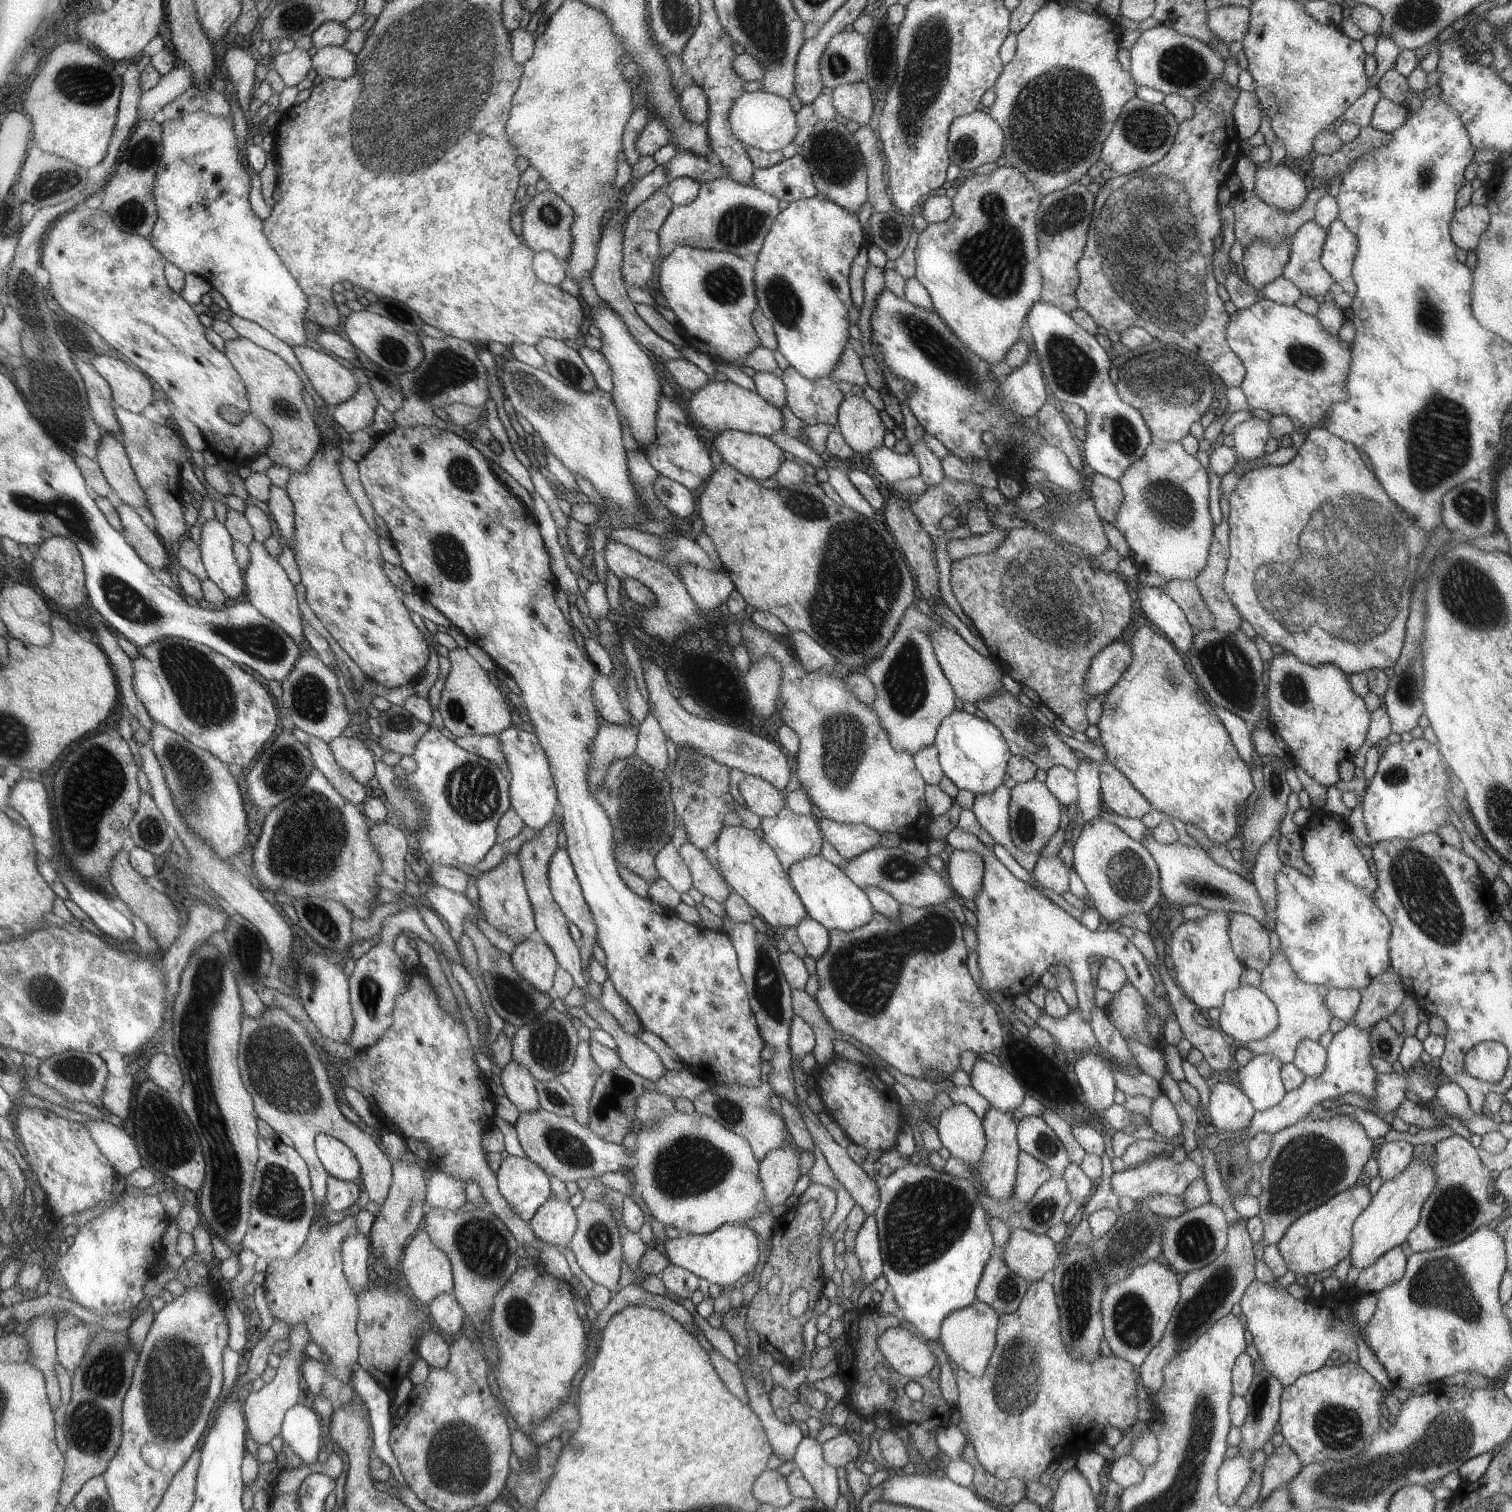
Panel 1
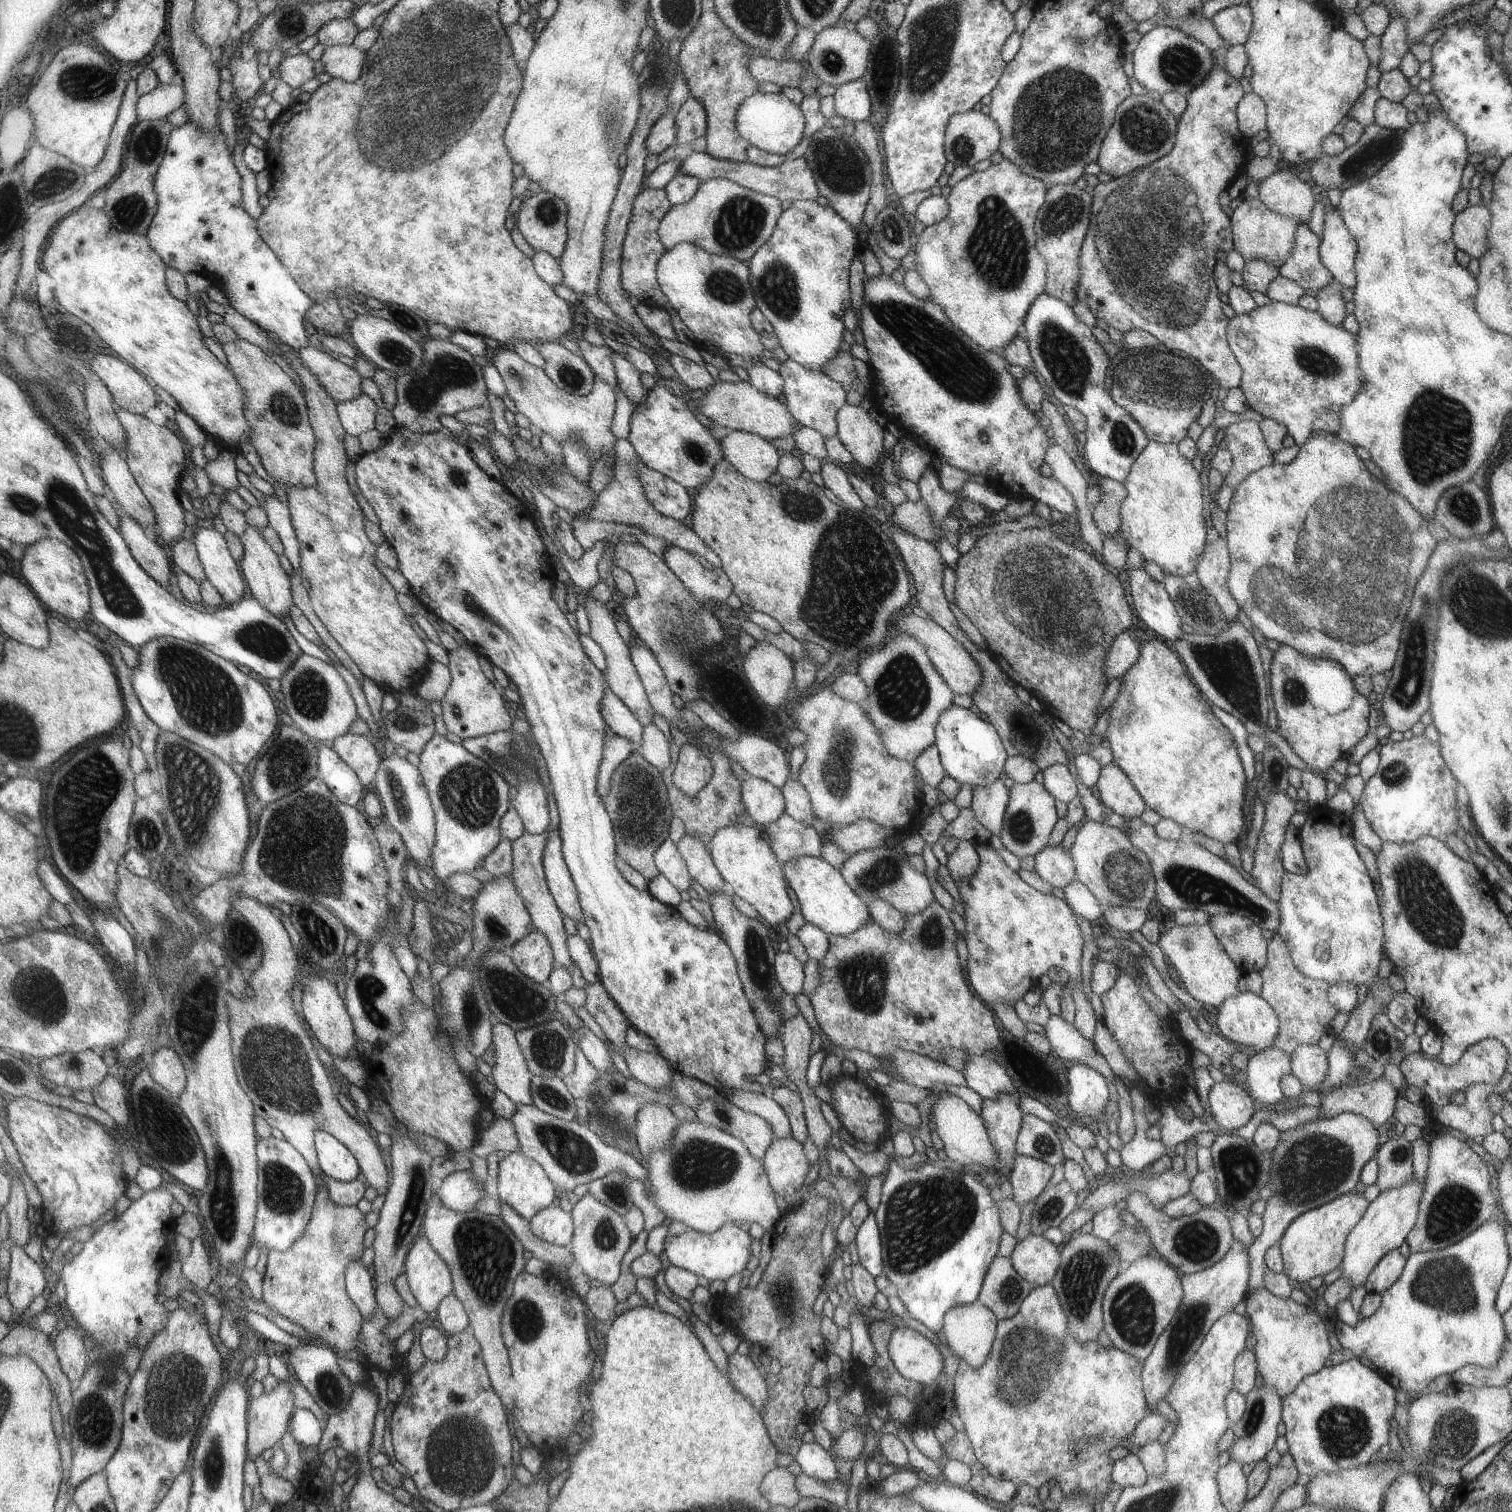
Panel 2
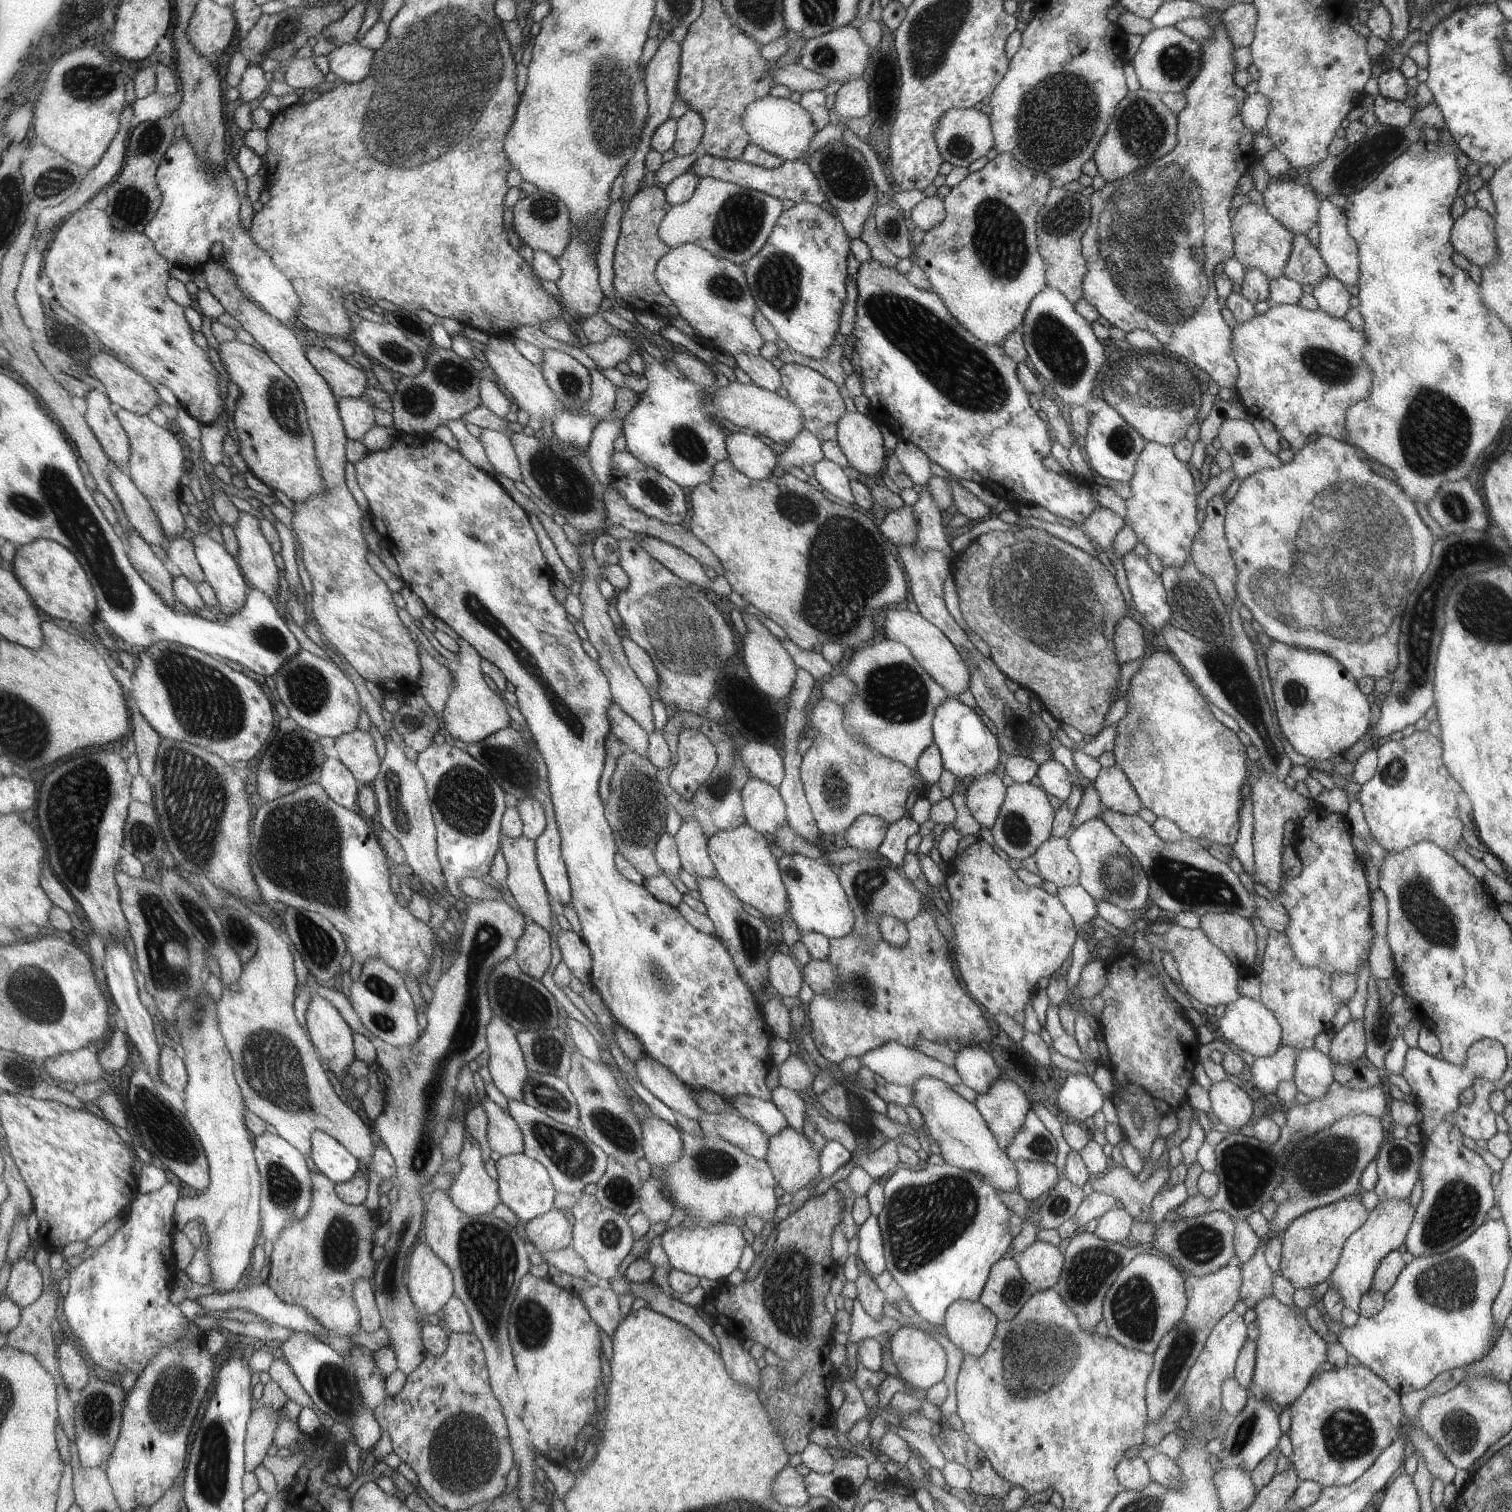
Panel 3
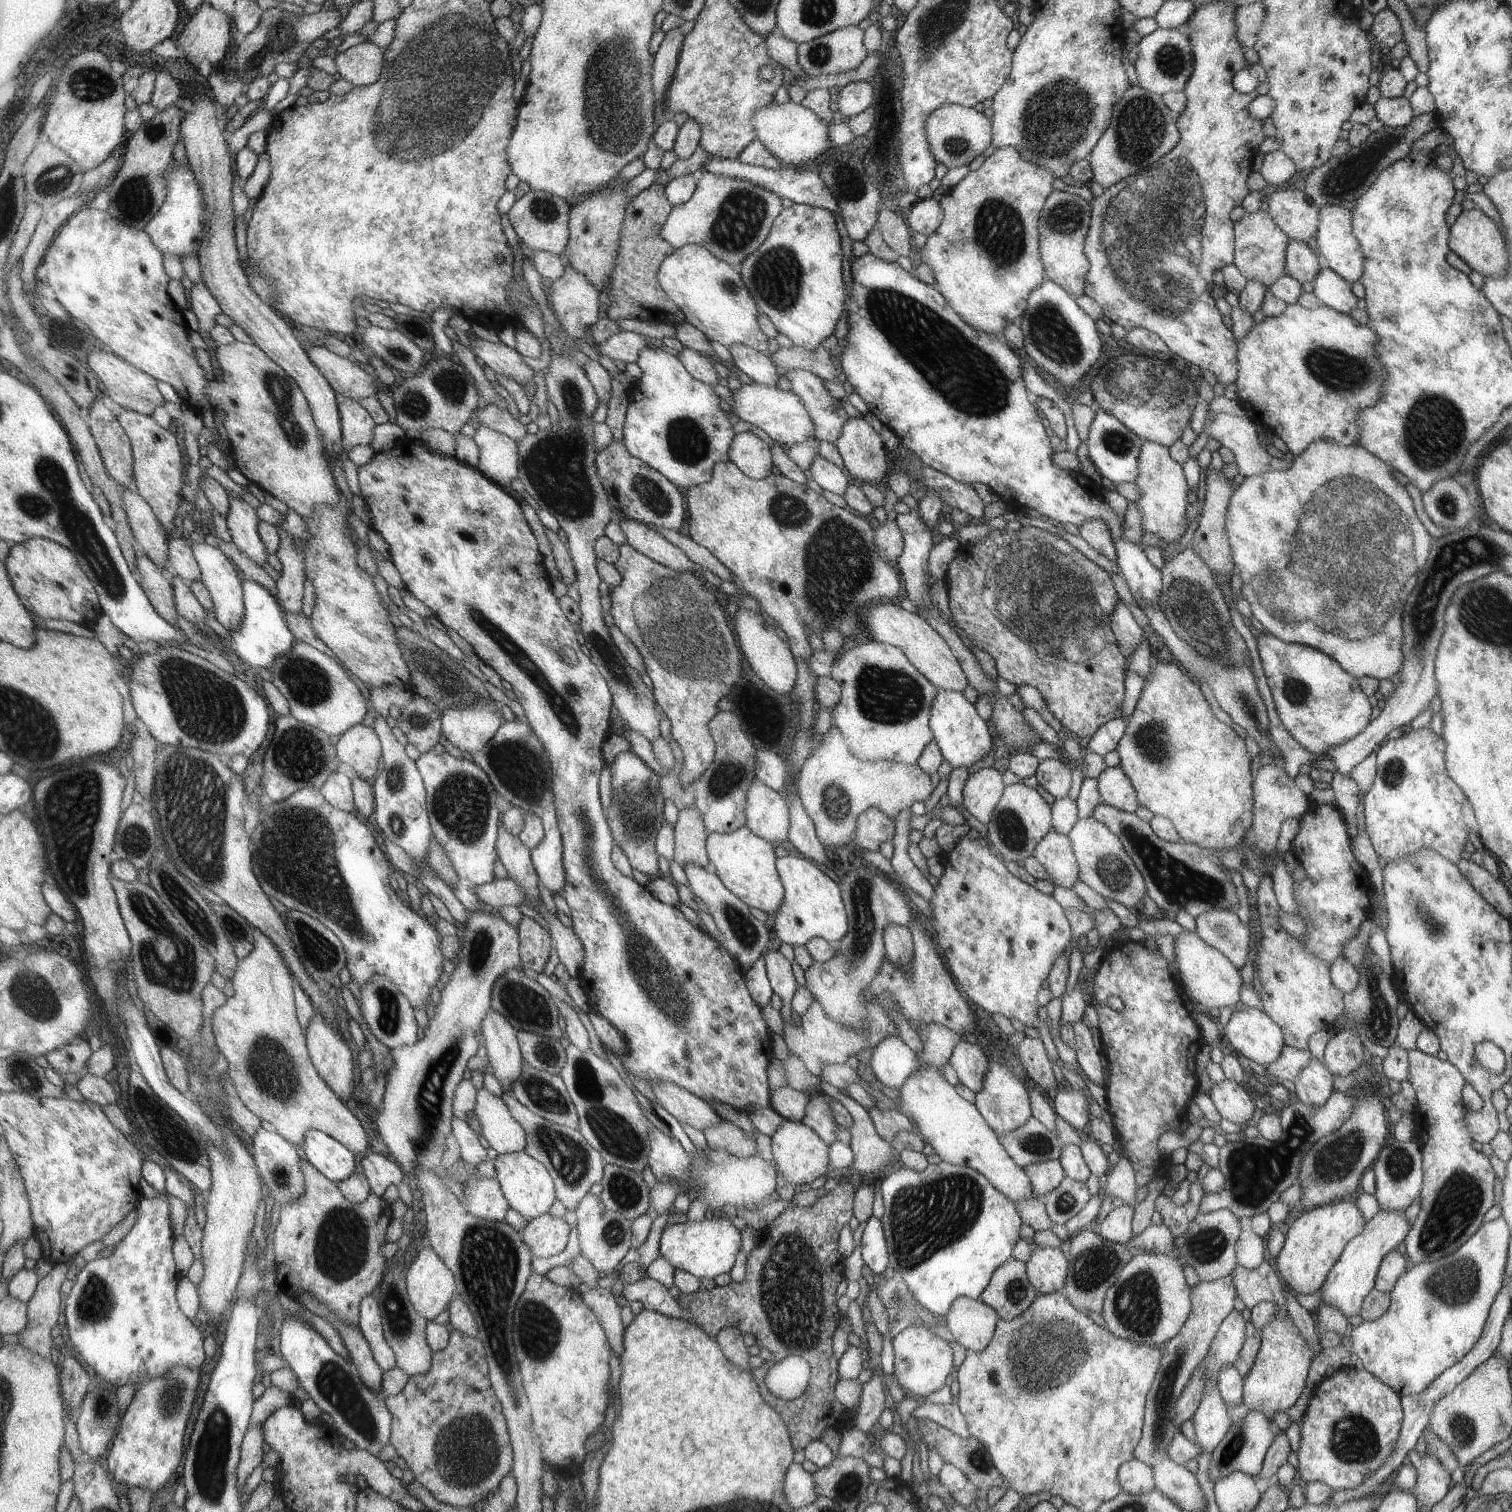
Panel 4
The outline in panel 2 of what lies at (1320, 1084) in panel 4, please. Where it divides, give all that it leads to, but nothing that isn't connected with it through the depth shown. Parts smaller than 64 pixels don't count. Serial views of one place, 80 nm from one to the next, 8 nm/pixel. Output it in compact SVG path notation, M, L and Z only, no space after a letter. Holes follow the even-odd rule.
M1299 1045L1290 1056L1290 1069L1303 1089L1313 1091L1327 1074L1326 1054L1318 1045Z

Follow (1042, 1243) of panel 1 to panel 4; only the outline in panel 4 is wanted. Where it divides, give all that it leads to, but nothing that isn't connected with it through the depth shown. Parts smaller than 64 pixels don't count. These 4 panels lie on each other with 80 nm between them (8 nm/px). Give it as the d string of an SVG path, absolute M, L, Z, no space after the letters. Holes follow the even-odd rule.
M1039 1247L1029 1255L1026 1276L1038 1294L1060 1291L1069 1274L1069 1261L1058 1248Z

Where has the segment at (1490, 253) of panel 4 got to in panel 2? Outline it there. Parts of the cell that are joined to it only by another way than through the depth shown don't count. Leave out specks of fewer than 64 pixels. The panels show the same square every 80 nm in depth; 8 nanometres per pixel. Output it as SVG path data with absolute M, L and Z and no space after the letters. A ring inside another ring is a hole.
M1467 206L1455 213L1454 245L1457 251L1479 260L1487 250L1491 214L1483 206Z

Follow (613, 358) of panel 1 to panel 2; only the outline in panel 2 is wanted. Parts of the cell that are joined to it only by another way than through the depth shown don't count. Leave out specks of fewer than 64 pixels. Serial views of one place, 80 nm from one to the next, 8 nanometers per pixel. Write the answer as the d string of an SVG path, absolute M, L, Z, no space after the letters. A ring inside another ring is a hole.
M615 352L614 363L618 388L633 402L635 408L642 407L642 404L646 403L646 396L649 395L650 389L643 386L641 372L625 356L620 356Z

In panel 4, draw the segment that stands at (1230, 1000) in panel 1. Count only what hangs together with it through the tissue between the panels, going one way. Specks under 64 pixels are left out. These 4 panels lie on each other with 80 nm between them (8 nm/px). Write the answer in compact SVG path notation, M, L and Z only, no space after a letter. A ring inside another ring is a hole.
M1240 1002L1231 1007L1231 1011L1229 1020L1223 1026L1224 1047L1243 1055L1249 1062L1252 1060L1258 1065L1271 1064L1273 1060L1278 1059L1285 1047L1279 1026L1265 1012Z

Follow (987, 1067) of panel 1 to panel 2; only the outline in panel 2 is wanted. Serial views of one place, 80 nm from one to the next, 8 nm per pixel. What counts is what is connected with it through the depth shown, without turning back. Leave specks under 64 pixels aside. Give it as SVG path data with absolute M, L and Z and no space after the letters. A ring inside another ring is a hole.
M983 1054L967 1056L961 1072L966 1080L964 1086L977 1092L982 1099L996 1099L1001 1093L1017 1093L1009 1076L993 1059Z

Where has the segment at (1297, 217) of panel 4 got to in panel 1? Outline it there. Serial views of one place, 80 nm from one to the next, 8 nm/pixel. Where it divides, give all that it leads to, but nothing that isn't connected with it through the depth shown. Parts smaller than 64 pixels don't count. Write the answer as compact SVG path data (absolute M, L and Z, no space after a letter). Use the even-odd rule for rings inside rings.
M1267 164L1254 172L1254 193L1280 211L1297 211L1309 194L1309 181L1295 175L1287 167Z

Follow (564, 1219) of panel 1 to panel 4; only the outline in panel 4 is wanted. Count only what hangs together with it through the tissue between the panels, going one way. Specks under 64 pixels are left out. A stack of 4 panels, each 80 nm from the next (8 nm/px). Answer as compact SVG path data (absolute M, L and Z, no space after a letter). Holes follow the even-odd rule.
M545 1214L533 1218L522 1233L534 1256L550 1258L567 1248L571 1228L563 1217Z

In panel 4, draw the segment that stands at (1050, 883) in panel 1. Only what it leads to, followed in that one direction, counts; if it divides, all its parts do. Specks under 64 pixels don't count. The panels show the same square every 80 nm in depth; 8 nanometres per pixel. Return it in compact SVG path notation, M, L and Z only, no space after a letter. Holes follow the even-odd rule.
M1053 829L1034 848L1033 858L1043 866L1049 881L1055 886L1070 888L1078 882L1078 862L1070 838Z

